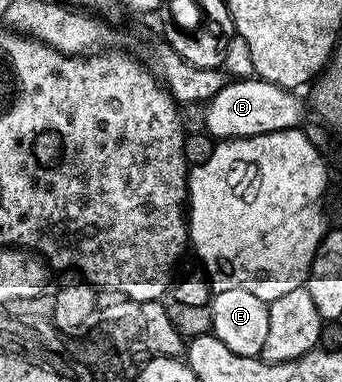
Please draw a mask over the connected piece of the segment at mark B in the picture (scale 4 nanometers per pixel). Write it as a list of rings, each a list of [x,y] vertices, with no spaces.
[[[248,76],[242,80],[231,80],[226,83],[215,97],[204,103],[205,130],[213,140],[236,140],[250,138],[271,132],[296,130],[307,114],[307,106],[297,99],[292,90],[284,90],[270,82],[264,82],[256,76]]]

